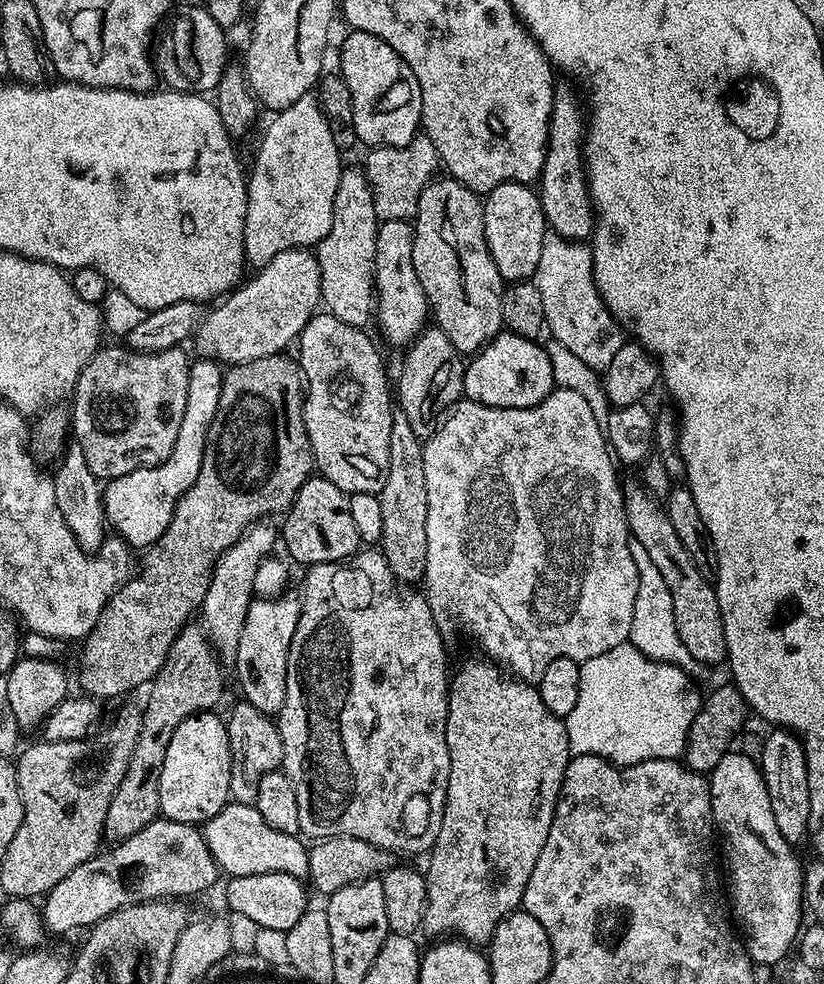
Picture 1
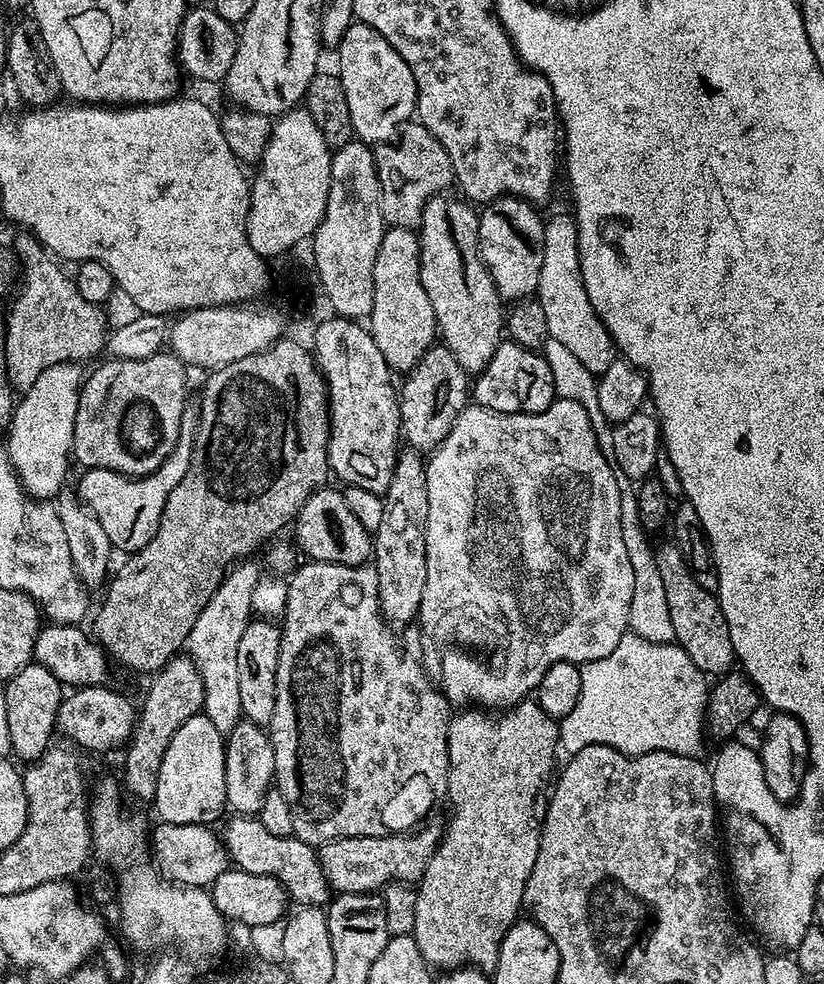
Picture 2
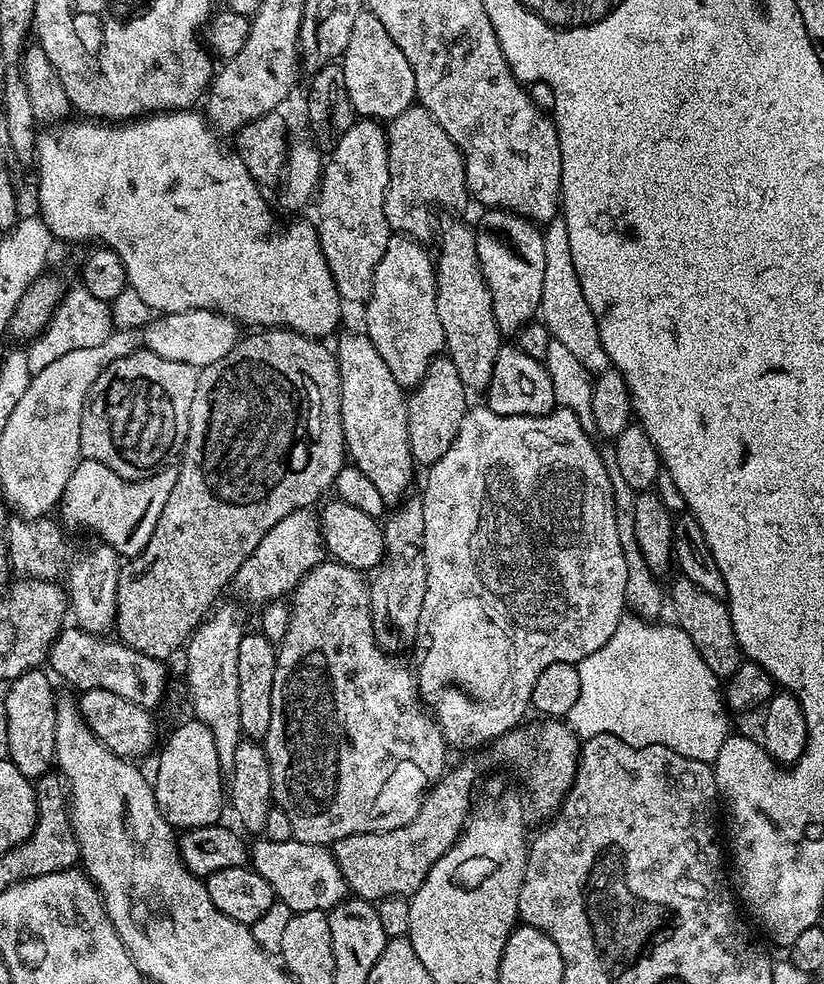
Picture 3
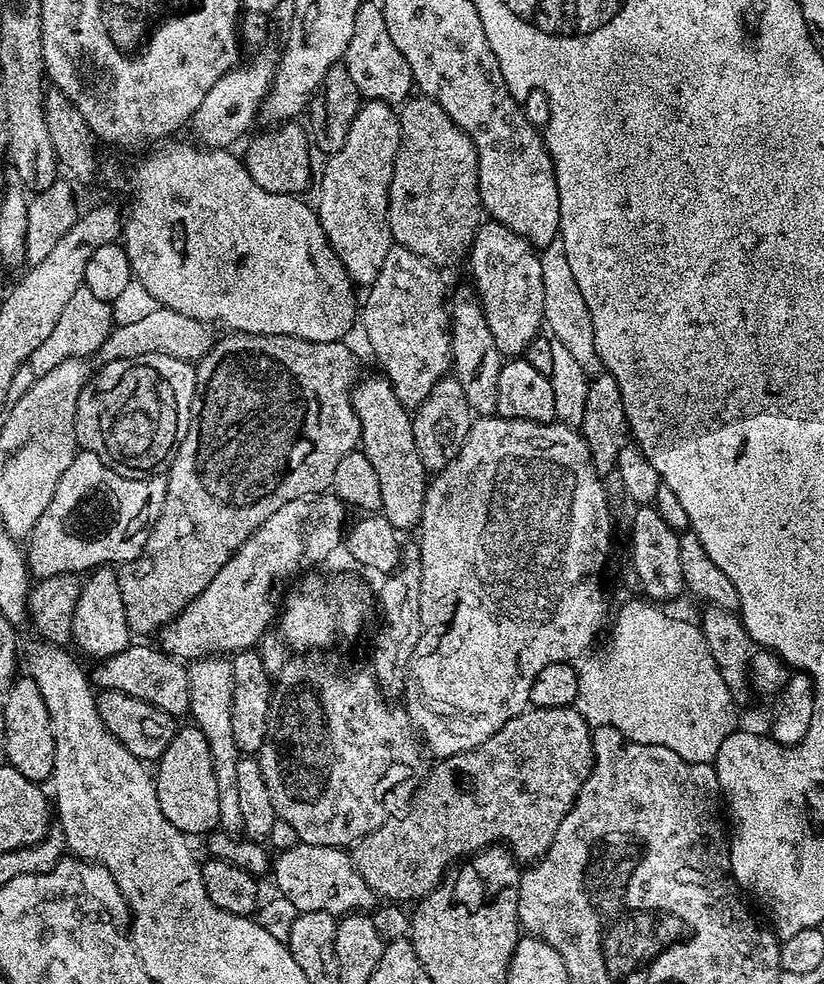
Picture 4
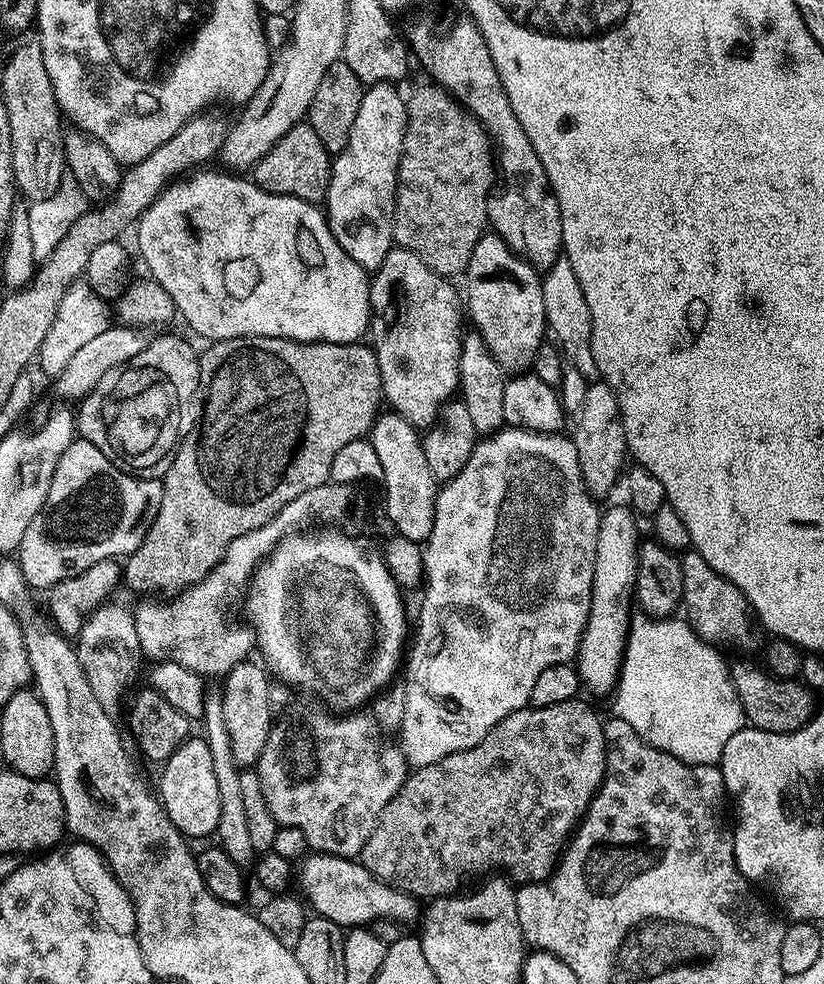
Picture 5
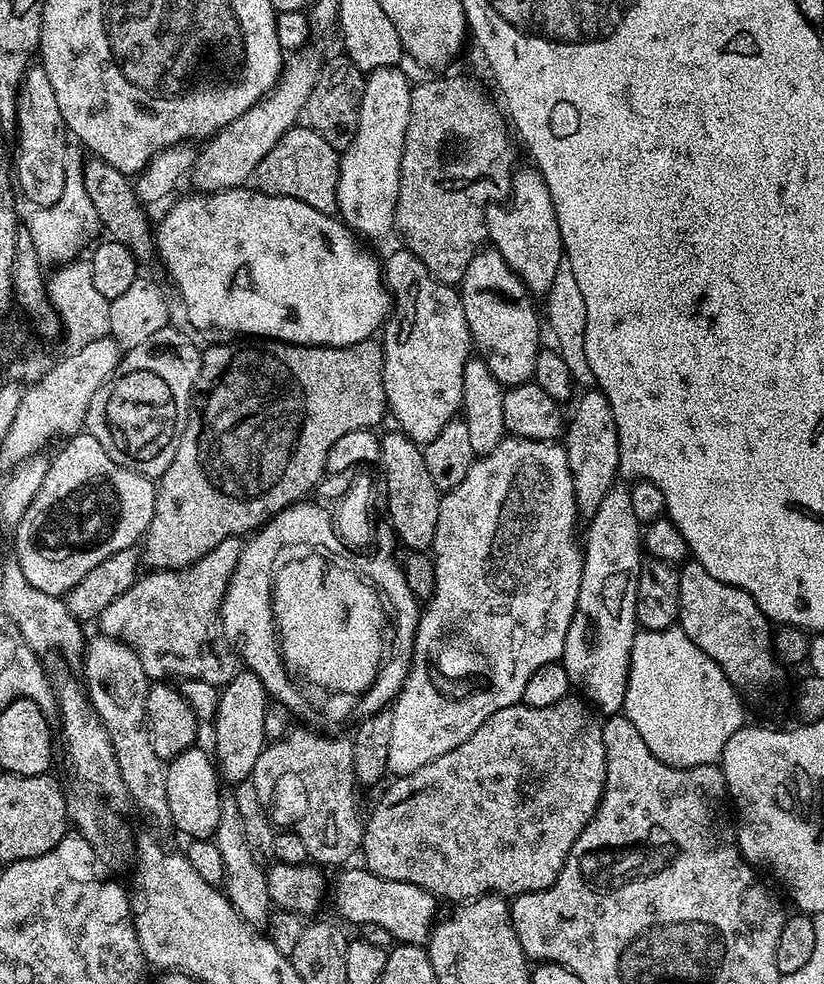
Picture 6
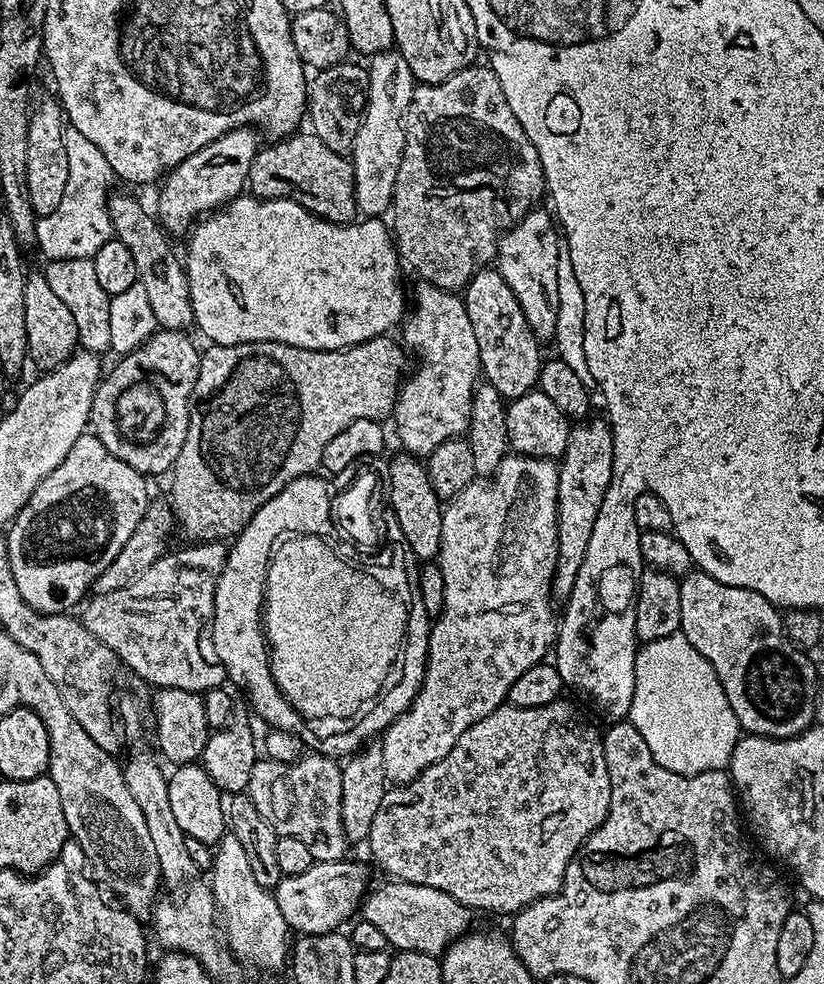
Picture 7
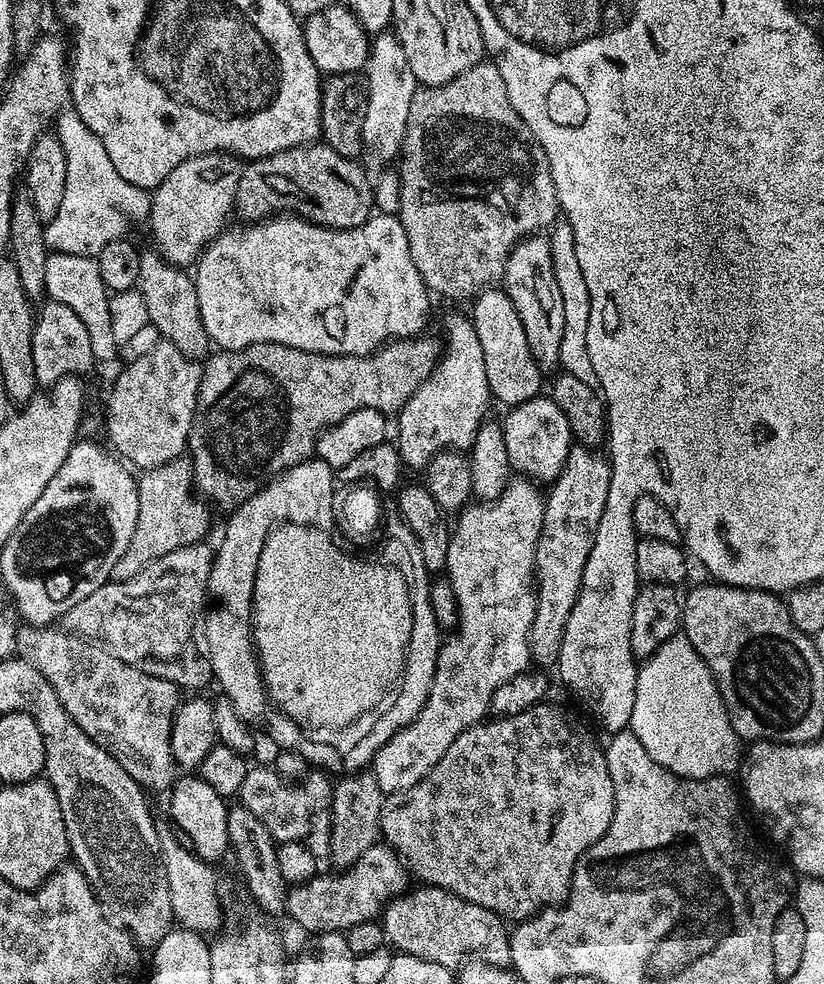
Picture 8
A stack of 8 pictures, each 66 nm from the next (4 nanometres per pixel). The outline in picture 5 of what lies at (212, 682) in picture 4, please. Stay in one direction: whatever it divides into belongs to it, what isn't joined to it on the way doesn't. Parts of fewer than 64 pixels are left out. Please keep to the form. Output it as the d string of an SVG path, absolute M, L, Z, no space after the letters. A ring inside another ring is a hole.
M209 691L204 697L204 715L202 725L204 732L202 739L206 746L210 746L210 759L214 761L214 778L218 778L218 803L222 811L218 814L218 826L214 833L219 847L224 849L224 853L239 866L251 865L254 860L254 853L250 846L250 834L246 823L245 808L242 803L240 777L242 769L234 762L234 756L230 754L230 738L226 734L226 722L222 718L222 702L219 691Z

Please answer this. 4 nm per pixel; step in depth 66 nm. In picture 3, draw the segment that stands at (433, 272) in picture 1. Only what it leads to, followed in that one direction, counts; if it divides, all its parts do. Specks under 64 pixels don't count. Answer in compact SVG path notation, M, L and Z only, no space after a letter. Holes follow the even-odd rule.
M460 220L439 225L440 257L434 260L436 275L436 305L438 318L442 318L442 334L447 359L454 362L458 378L469 393L487 393L490 378L494 374L496 359L502 347L502 334L498 322L494 322L494 306L490 302L490 290L482 278L482 270L476 253L476 233Z

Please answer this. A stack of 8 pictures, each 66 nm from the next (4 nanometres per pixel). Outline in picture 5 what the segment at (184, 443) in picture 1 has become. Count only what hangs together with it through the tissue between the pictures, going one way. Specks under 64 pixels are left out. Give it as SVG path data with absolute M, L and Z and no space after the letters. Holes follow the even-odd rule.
M72 440L62 458L58 458L58 466L52 475L46 500L42 502L42 510L34 514L34 522L30 522L22 534L18 563L29 589L51 590L58 582L74 578L82 574L82 570L90 570L94 562L131 556L146 538L148 527L152 525L154 506L162 502L163 489L164 485L159 479L142 480L129 472L118 470L106 458L106 454L102 454L102 450L98 450L98 446L89 440Z

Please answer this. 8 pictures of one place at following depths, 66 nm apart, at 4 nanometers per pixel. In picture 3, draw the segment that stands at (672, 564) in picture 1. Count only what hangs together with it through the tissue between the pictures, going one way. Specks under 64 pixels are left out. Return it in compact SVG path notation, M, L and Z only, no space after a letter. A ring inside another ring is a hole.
M682 575L675 577L676 581L670 588L670 608L676 611L675 623L686 634L690 634L690 642L698 646L698 654L702 654L702 660L714 674L721 678L727 678L734 674L734 670L741 662L742 653L740 643L734 634L732 619L728 613L728 605L721 597L711 596L702 591L690 578Z

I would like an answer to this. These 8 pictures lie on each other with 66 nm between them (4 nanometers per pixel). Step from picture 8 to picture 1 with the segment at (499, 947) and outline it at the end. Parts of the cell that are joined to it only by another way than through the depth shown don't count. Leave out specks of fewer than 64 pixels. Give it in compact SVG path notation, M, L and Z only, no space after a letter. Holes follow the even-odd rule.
M230 802L213 820L203 825L204 840L210 846L217 869L225 877L281 872L297 878L308 875L308 848L300 836L282 834L262 822L262 814L251 804Z

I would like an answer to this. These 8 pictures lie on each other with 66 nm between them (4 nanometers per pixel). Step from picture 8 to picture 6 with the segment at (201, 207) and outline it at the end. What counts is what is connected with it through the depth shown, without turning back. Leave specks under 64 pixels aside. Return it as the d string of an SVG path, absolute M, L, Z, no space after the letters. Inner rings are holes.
M301 50L293 52L284 61L284 69L280 72L280 80L273 86L267 94L254 106L250 106L250 110L246 110L238 118L234 118L234 122L230 122L226 127L220 129L207 141L205 148L201 147L196 154L196 161L190 173L190 184L192 180L193 189L202 192L221 192L227 188L239 188L247 185L249 181L255 177L258 162L262 162L262 158L266 158L266 154L270 154L270 150L274 150L274 146L282 138L282 134L286 134L291 128L297 127L296 120L305 115L308 107L308 99L310 98L310 90L314 90L314 82L318 78L322 67L322 59L316 52L308 52L309 50Z

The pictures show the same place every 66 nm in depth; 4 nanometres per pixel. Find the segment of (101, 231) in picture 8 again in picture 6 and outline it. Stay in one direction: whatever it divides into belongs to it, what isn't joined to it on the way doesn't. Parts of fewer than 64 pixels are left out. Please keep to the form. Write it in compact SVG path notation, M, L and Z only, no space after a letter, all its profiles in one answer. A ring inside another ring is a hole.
M70 160L67 164L66 185L63 187L62 198L50 208L35 207L32 212L29 220L27 217L26 230L31 234L41 265L59 266L77 259L78 250L84 240L100 226L97 211L86 194L83 163Z

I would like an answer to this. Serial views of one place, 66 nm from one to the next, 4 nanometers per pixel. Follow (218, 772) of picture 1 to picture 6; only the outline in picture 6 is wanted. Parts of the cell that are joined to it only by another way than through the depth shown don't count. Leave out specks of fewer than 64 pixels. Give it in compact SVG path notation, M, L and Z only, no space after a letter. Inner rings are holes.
M200 746L187 748L173 760L167 761L166 795L170 801L170 814L175 831L185 832L192 840L206 840L215 837L220 817L221 777L213 757L208 756Z

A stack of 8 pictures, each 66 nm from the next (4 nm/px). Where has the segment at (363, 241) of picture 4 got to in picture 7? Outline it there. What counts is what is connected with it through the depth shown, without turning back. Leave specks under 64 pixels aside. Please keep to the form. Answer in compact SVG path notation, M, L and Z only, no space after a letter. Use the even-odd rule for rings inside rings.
M395 50L377 52L367 61L368 105L352 143L350 159L356 179L356 206L365 217L380 218L392 207L398 166L404 153L404 119L410 106L414 81L406 58Z

